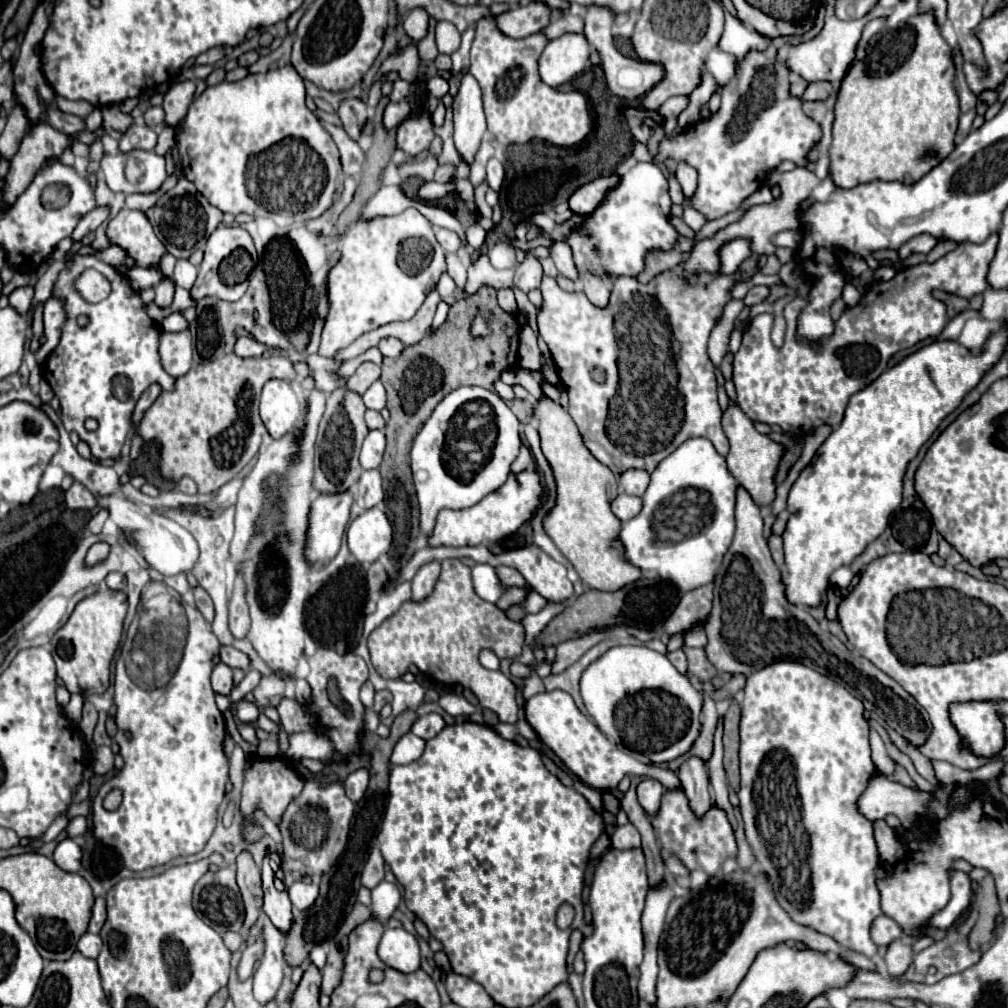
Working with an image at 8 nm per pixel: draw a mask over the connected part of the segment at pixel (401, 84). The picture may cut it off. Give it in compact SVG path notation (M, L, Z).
M396 80L390 92L390 100L402 100L404 96L408 96L408 92L410 92L410 84L404 80Z

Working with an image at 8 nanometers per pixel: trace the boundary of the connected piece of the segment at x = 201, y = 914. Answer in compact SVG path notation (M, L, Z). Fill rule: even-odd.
M220 868L218 872L206 872L194 886L192 906L198 918L218 934L228 930L240 932L244 904L236 884L236 870Z

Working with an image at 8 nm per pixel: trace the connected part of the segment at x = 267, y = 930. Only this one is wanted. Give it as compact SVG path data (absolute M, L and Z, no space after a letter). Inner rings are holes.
M266 922L262 928L264 938L264 956L260 960L260 966L254 974L254 998L260 1004L266 1004L272 1000L282 984L282 968L284 968L284 936L282 932L272 924Z

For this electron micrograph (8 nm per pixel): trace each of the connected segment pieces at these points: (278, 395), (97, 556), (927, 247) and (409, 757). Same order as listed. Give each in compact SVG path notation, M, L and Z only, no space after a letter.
M268 380L260 398L260 418L272 438L290 432L300 416L300 402L286 380Z
M96 542L96 544L92 544L92 548L88 550L88 554L86 554L86 564L92 568L92 566L96 566L96 564L100 564L100 562L104 562L106 558L108 558L108 554L110 554L110 544L108 542Z
M920 234L920 236L916 236L916 238L912 238L910 242L906 242L900 250L898 250L898 254L900 254L900 258L906 258L906 256L910 256L910 254L914 254L914 252L922 252L922 254L928 254L934 246L936 246L936 238L934 236L930 236L930 234Z
M408 732L408 734L404 734L404 736L398 740L390 762L392 762L392 764L410 764L410 762L414 762L422 756L424 746L426 746L424 740L420 740L420 738L414 736L412 732Z

